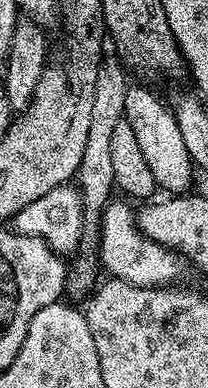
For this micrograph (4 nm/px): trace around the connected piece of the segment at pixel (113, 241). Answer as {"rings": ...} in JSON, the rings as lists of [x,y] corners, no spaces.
{"rings":[[[115,198],[103,209],[99,232],[98,259],[116,280],[124,280],[142,288],[162,288],[176,283],[185,269],[185,261],[178,252],[153,242],[139,228],[136,209],[126,199]]]}

